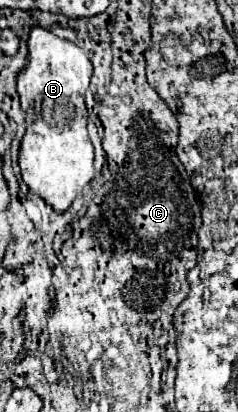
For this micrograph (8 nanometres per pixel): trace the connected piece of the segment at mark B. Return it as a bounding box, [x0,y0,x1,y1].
[17,27,95,213]

